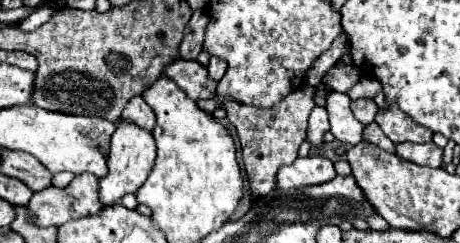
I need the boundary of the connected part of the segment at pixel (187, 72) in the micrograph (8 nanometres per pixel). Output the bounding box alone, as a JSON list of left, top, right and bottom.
[165,61,217,99]

